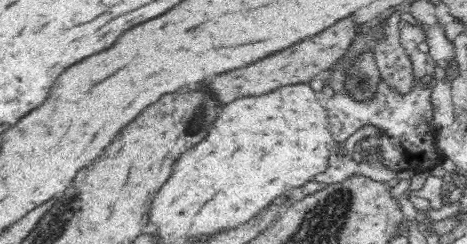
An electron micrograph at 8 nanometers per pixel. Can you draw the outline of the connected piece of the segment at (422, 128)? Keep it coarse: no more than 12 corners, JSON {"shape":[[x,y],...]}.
{"shape":[[381,76],[370,98],[345,87],[325,101],[336,151],[360,140],[393,174],[427,173],[445,157],[433,80],[403,94]]}

